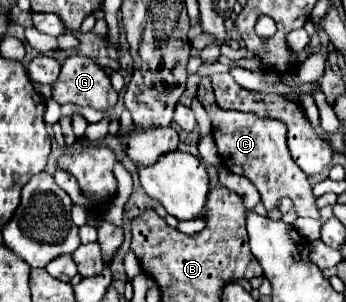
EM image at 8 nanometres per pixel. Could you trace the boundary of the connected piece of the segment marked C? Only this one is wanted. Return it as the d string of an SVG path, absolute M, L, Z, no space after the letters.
M211 89L197 93L197 97L205 105L209 117L213 121L213 139L217 143L223 165L231 173L247 177L257 187L265 209L273 211L279 207L279 201L283 197L289 197L293 201L295 213L299 217L317 219L319 211L315 207L315 195L311 193L311 185L309 185L305 173L301 173L301 169L297 169L297 165L293 165L293 157L289 157L289 149L285 149L285 123L269 121L269 117L257 117L255 113L221 109L217 105Z

